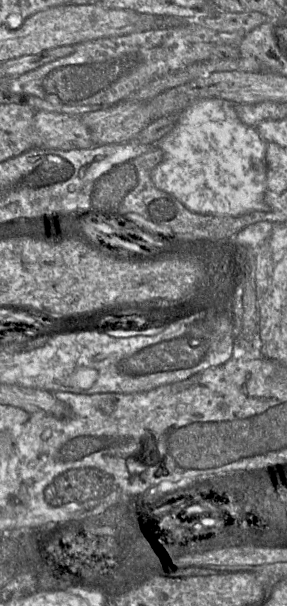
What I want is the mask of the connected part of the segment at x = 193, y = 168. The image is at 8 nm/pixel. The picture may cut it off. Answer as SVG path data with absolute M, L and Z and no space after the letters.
M220 98L194 101L178 114L175 127L155 146L161 149L163 156L151 171L154 185L178 199L189 210L199 214L224 216L266 210L267 143L255 127L240 121L235 104Z

